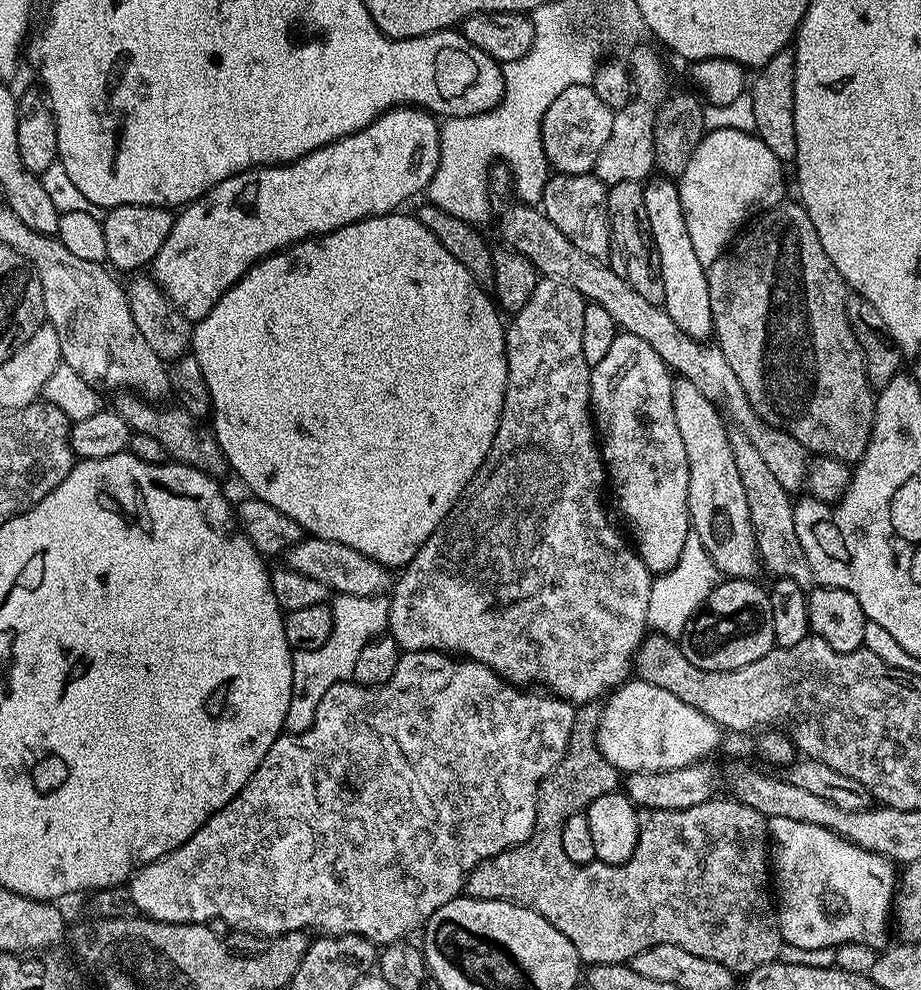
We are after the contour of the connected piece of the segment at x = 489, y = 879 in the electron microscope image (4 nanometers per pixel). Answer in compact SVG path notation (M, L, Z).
M596 702L581 704L576 708L574 730L570 734L566 754L562 758L562 762L556 767L555 774L549 776L546 780L540 781L540 793L536 799L536 825L530 834L530 838L526 842L522 842L513 848L507 848L505 852L499 852L489 860L484 860L481 864L476 865L475 870L468 875L468 880L464 884L464 892L473 896L475 900L509 900L511 904L520 904L523 908L532 908L542 918L546 918L546 922L550 922L550 926L554 926L559 932L566 934L566 938L570 938L570 942L574 946L576 953L580 955L581 961L588 966L593 964L628 964L634 958L634 954L642 954L642 950L659 944L682 946L682 950L690 950L690 954L694 954L698 958L718 962L722 966L729 968L734 974L747 974L758 966L773 963L777 959L782 941L780 939L778 912L774 907L773 893L770 891L768 820L767 817L758 814L752 807L748 807L732 798L729 798L729 800L713 798L707 800L706 803L700 803L698 806L692 806L687 810L674 810L668 811L666 814L660 814L660 820L639 822L639 836L634 854L626 863L622 864L608 864L597 860L588 864L580 864L570 862L570 858L566 858L566 854L562 854L562 826L565 818L584 812L599 796L617 791L622 784L620 769L610 766L606 762L604 755L598 750L596 731L600 725L600 709L601 705Z

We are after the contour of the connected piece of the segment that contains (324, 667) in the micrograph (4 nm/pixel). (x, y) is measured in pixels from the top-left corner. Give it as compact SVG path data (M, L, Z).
M337 595L331 601L332 629L330 638L318 650L296 652L292 657L292 693L290 694L290 710L286 710L285 729L295 734L305 732L314 722L318 702L322 702L322 694L330 690L330 686L347 681L354 670L354 662L358 662L358 654L362 654L371 640L385 635L388 627L387 595L355 596Z

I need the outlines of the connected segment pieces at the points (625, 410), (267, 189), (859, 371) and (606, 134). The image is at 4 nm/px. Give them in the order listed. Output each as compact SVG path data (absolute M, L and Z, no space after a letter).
M620 332L610 346L606 358L598 362L592 368L592 399L590 401L591 411L594 413L594 428L598 433L598 443L602 449L602 459L607 475L610 477L610 492L616 495L616 504L620 507L620 512L624 515L624 520L628 523L628 528L632 531L631 539L634 541L636 553L642 558L642 562L648 567L648 571L653 574L669 572L676 565L678 558L682 558L682 546L686 542L690 531L690 521L688 519L688 483L690 474L688 473L688 463L686 462L686 446L682 446L682 434L678 434L678 422L674 422L674 402L672 401L672 389L674 387L674 376L664 359L657 354L654 349L642 342L642 338L632 336L629 332Z
M415 106L392 108L388 112L383 112L374 122L367 124L361 132L343 136L341 140L336 140L333 144L315 148L310 154L286 164L269 164L262 168L247 168L245 172L239 172L222 182L218 182L218 186L214 186L206 194L202 194L198 199L193 200L191 204L181 207L178 215L173 219L170 238L166 238L162 250L158 250L158 254L152 259L150 275L159 284L160 289L167 292L173 304L189 320L195 322L206 318L206 314L210 314L210 310L218 302L218 298L222 298L222 294L226 294L226 290L230 290L230 286L239 282L252 269L253 264L265 260L267 256L272 256L275 252L282 252L300 240L309 240L312 236L324 236L342 226L350 226L354 222L365 220L368 216L386 216L389 212L397 211L401 206L404 206L400 204L406 203L419 188L420 191L427 189L428 183L432 181L434 176L434 170L438 170L439 157L440 124L437 117L433 113L425 112L423 108Z
M785 202L768 209L706 271L714 340L726 354L730 370L738 374L750 406L767 424L790 433L809 453L831 456L849 466L859 462L874 426L876 392L866 378L864 355L846 314L850 289L822 250L804 205Z
M587 84L570 86L550 102L550 110L540 123L540 137L542 138L542 150L548 159L548 167L556 174L589 174L595 169L598 162L598 154L602 154L602 146L610 139L610 126L614 126L614 109L606 106L598 94Z

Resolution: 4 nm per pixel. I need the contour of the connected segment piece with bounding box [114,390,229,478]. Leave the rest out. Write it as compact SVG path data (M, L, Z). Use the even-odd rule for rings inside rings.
M127 390L121 391L117 396L120 397L114 404L114 411L128 423L129 429L133 433L150 434L150 438L155 438L162 446L162 450L166 450L168 457L175 463L189 464L213 478L220 478L223 472L229 471L228 459L222 454L215 436L205 425L204 428L200 425L203 423L197 417L191 416L179 406L156 408L160 406L153 406L145 397L137 396Z

